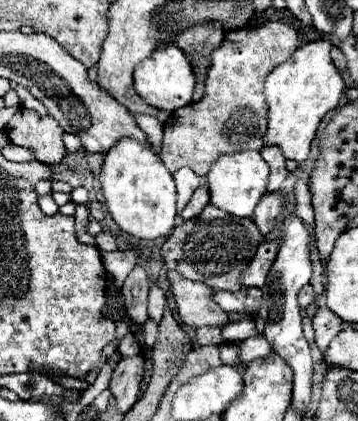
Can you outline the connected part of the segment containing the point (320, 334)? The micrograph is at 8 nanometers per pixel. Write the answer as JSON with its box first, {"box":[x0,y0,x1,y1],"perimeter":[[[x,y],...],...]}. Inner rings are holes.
{"box":[312,307,342,355],"perimeter":[[[316,307],[316,313],[312,317],[312,327],[316,333],[316,345],[324,355],[334,335],[342,331],[342,319],[334,315],[334,311],[330,311],[328,307]]]}

